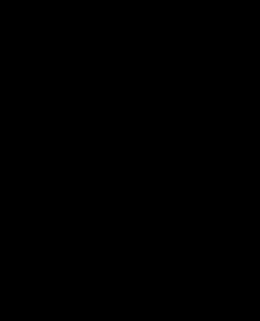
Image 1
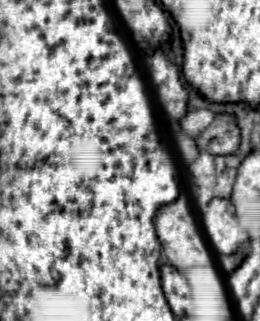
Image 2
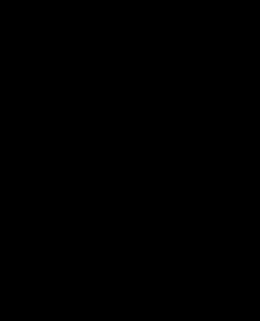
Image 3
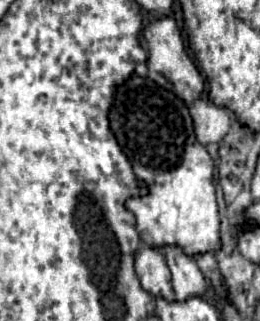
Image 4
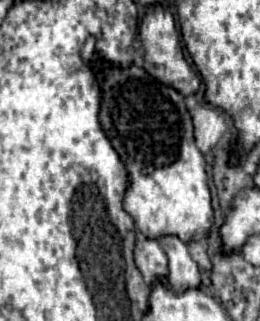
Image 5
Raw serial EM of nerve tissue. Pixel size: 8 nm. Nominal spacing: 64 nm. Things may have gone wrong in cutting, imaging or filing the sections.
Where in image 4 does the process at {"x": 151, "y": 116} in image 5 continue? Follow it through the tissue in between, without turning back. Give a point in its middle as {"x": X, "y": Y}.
{"x": 153, "y": 126}

